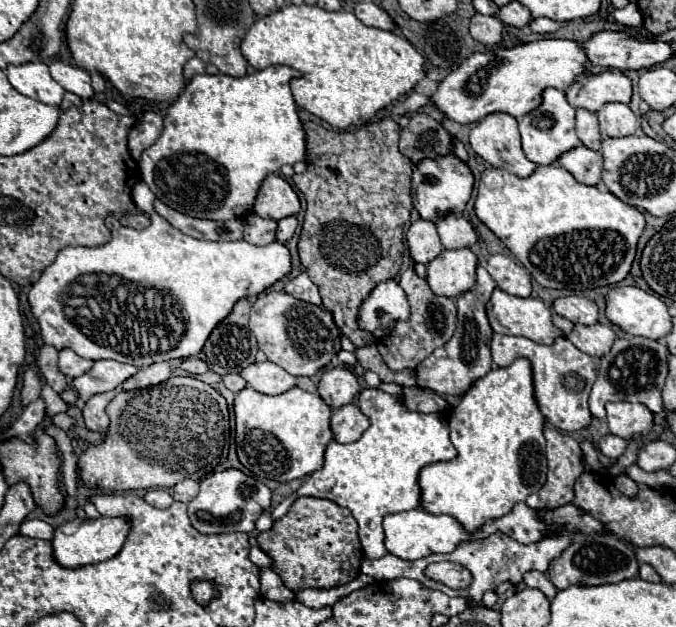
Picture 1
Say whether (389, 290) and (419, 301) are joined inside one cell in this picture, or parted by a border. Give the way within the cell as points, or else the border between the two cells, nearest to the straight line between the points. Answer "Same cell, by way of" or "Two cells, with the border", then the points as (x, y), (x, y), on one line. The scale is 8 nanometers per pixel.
Two cells, with the border (376, 341), (388, 338), (395, 329), (397, 322), (404, 322), (410, 318), (410, 304), (397, 279)

